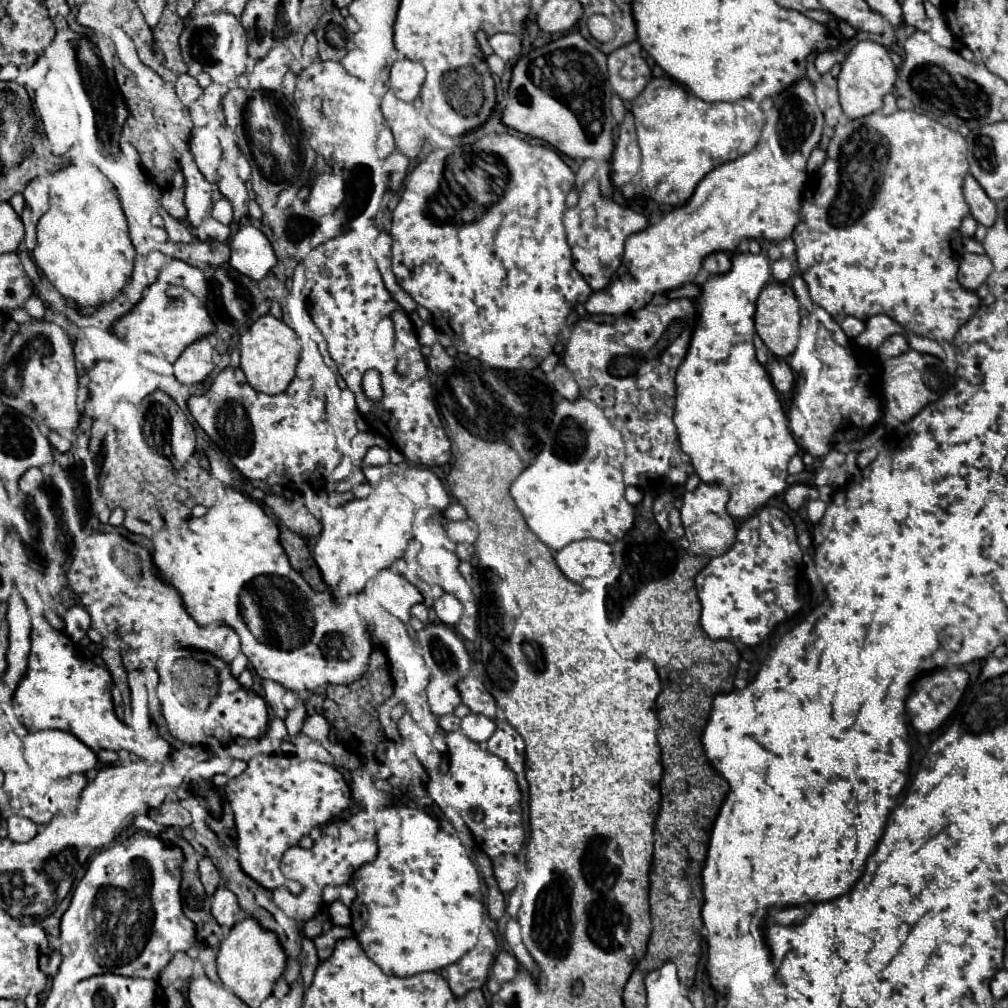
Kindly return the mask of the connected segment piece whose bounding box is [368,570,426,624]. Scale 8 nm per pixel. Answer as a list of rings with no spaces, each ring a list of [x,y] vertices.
[[[382,570],[376,580],[370,582],[368,592],[376,602],[380,602],[392,616],[402,622],[410,622],[410,608],[418,602],[426,602],[424,594],[408,582],[402,574],[392,570]]]

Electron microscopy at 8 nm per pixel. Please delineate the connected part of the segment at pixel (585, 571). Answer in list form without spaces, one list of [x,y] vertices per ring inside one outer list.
[[[580,540],[556,552],[556,564],[572,582],[582,582],[588,576],[602,576],[614,564],[614,550],[608,542]]]

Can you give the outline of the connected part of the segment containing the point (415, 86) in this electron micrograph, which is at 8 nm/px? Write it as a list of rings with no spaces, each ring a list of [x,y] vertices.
[[[402,58],[394,62],[390,68],[390,88],[398,98],[412,102],[420,92],[424,76],[426,72],[424,72],[424,66],[420,66],[420,62]]]

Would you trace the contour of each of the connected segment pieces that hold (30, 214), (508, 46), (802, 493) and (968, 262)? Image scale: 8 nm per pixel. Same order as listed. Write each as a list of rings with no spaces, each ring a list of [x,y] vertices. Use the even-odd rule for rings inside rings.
[[[48,176],[46,178],[32,178],[22,192],[24,196],[24,244],[28,251],[33,251],[36,246],[36,222],[48,210]]]
[[[496,32],[490,36],[490,48],[504,60],[514,60],[520,52],[520,38],[512,32]]]
[[[794,484],[794,486],[790,486],[790,488],[784,492],[784,502],[786,502],[786,506],[788,506],[790,510],[798,512],[798,510],[802,508],[802,504],[804,504],[804,498],[806,498],[806,496],[814,498],[814,494],[816,494],[816,490],[810,490],[810,488],[802,486],[802,484]]]
[[[966,254],[958,264],[958,282],[964,290],[976,292],[992,274],[992,262],[988,256]]]

